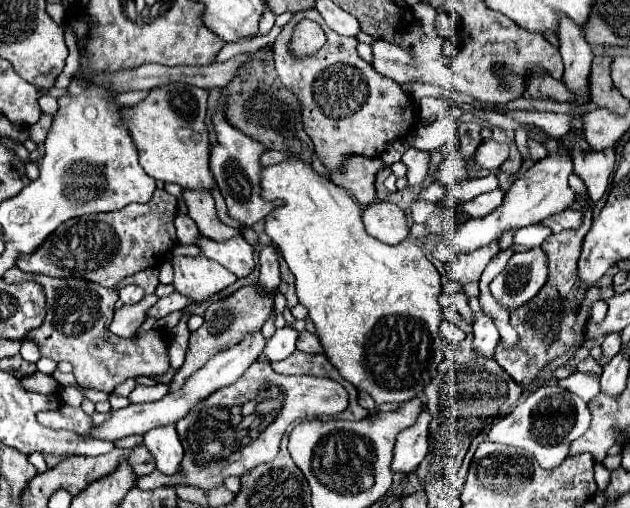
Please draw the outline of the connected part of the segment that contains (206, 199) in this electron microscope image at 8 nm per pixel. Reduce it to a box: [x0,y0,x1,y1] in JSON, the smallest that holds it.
[182,189,240,241]

